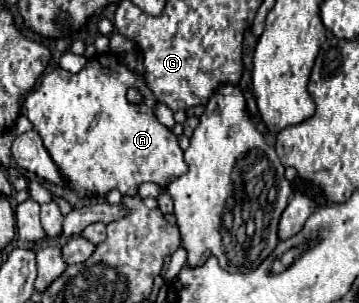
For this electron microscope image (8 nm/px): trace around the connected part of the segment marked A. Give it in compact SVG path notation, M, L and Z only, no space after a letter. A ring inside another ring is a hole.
M104 51L90 59L80 73L70 73L62 67L48 71L42 77L40 85L22 101L22 115L30 119L34 131L42 137L44 147L58 165L60 173L68 179L68 183L80 197L106 195L110 189L118 189L122 195L136 195L136 187L140 183L156 183L160 187L166 187L170 181L188 171L176 135L172 135L170 129L158 123L154 107L156 97L146 85L146 79L120 63L112 51ZM128 87L142 91L144 101L140 105L130 105L126 101Z

